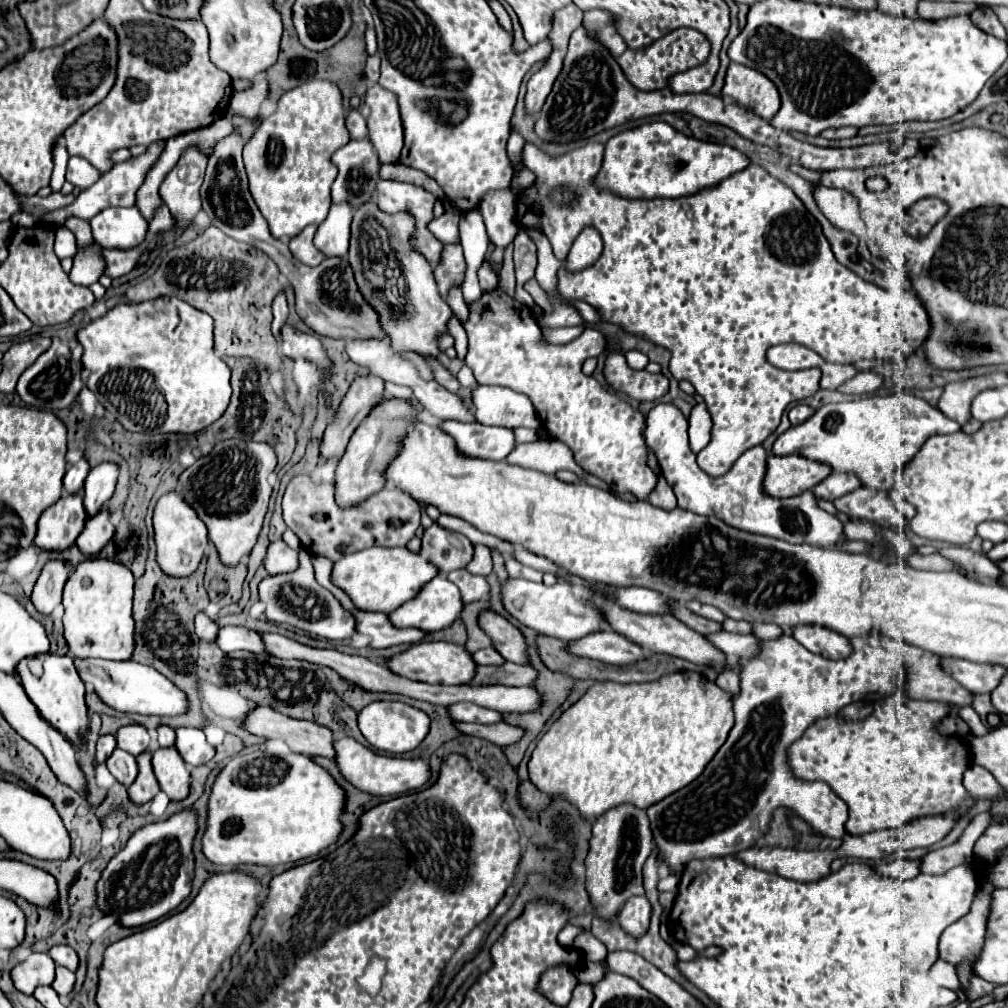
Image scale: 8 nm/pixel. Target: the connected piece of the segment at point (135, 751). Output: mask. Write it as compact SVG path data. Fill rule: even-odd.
M131 724L131 726L119 728L115 738L117 738L117 748L121 748L121 750L133 754L133 756L139 756L149 746L149 734L139 724Z

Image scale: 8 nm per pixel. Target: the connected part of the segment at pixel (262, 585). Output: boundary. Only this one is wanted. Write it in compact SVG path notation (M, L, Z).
M307 550L299 552L299 568L295 572L263 578L259 582L259 594L273 596L273 608L265 608L269 622L289 624L327 640L347 640L355 634L355 618L347 610L343 610L339 600L327 588L317 584Z

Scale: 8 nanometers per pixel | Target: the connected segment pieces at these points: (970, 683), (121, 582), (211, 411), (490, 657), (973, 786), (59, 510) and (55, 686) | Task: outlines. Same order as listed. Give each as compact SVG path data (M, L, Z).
M947 658L947 660L943 660L943 666L971 694L993 692L999 684L1001 676L1007 672L1005 668L999 668L999 666L975 664L975 662L967 662L967 660L961 660L961 658L955 658L955 660Z
M107 558L83 560L73 570L63 590L63 626L69 652L77 658L129 660L135 648L131 600L133 574L127 566Z
M155 298L141 304L117 304L105 316L77 330L83 346L83 368L89 370L87 388L125 430L143 434L195 434L213 424L229 406L229 366L213 354L213 318L179 298Z
M483 648L483 650L477 650L473 656L475 656L477 664L503 664L503 662L505 662L505 660L495 652L495 648Z
M977 764L969 766L969 770L965 772L963 784L977 800L983 800L983 798L995 800L997 796L1001 796L1001 786L995 780L995 776Z
M63 494L61 500L41 514L35 544L45 550L65 550L81 534L85 520L87 512L83 508L83 496Z
M45 652L43 656L31 656L19 662L19 672L23 690L27 698L35 704L37 712L47 720L53 728L65 734L73 744L81 744L81 732L87 730L87 706L85 706L85 684L81 682L73 660L69 656L59 656L53 652Z

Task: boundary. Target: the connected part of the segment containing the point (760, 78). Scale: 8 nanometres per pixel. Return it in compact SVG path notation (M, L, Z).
M731 62L727 68L723 94L731 96L737 104L765 120L771 120L781 106L775 84L757 70L751 70L737 62Z

